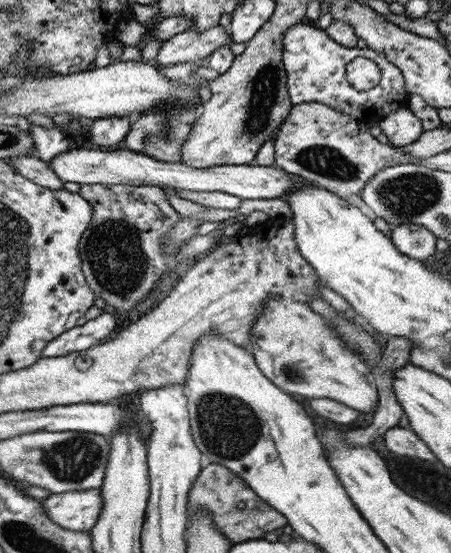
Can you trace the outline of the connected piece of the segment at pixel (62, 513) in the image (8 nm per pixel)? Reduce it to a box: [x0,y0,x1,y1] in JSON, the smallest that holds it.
[41,488,101,531]

